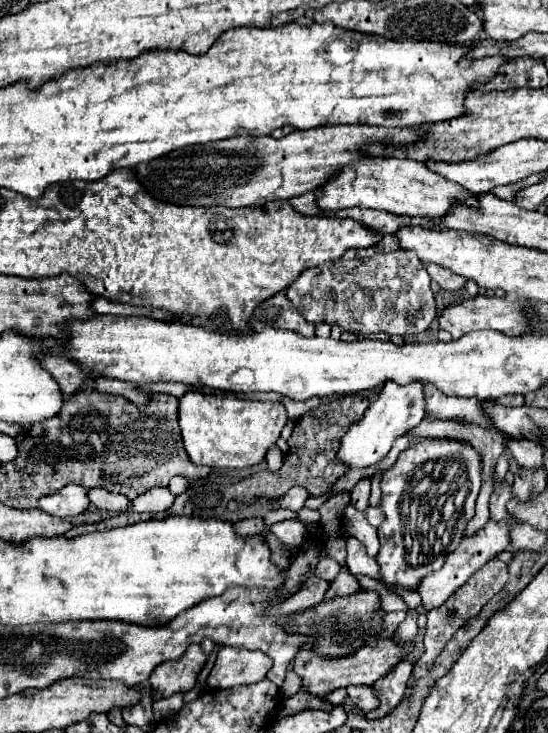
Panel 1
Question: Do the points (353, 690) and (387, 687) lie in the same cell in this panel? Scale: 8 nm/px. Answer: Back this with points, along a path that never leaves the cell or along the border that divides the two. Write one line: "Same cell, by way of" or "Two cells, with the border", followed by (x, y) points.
Two cells, with the border (364, 715), (376, 709), (376, 707), (379, 705), (378, 690), (373, 686), (373, 684)

